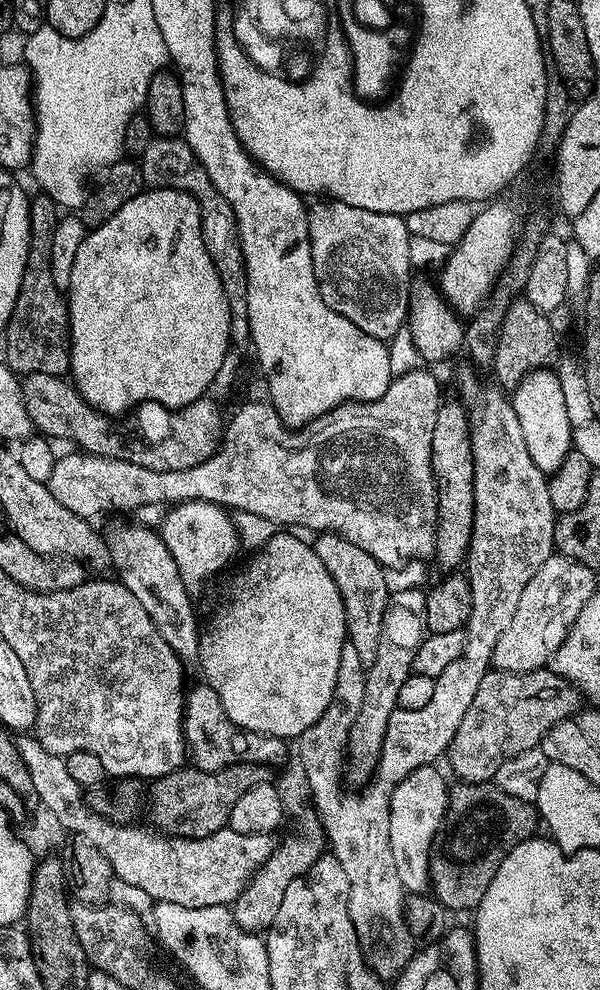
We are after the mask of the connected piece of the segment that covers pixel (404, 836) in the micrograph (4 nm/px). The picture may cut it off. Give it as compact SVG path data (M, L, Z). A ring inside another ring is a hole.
M427 764L406 774L406 778L396 784L390 798L390 850L394 850L394 866L400 868L398 878L404 876L402 886L408 894L413 888L420 888L423 893L430 888L428 858L448 809L449 785L444 784L444 776L438 769Z

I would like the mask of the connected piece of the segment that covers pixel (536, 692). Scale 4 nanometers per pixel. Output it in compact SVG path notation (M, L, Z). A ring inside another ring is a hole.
M545 666L533 672L497 672L490 670L482 678L470 710L458 722L458 730L450 742L446 761L452 767L457 781L466 784L486 784L495 777L498 766L531 748L541 747L542 741L552 727L563 720L573 719L581 711L582 693L569 680L564 680L551 667Z

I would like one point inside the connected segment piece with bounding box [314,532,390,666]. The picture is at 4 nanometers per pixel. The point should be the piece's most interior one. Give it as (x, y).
(360, 578)

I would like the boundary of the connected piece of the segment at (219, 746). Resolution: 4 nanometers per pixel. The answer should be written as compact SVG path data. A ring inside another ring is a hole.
M200 682L196 689L189 691L184 706L184 743L191 763L198 770L217 772L235 764L267 764L277 766L290 756L290 748L277 736L247 732L240 728L224 713L220 699L207 682Z

